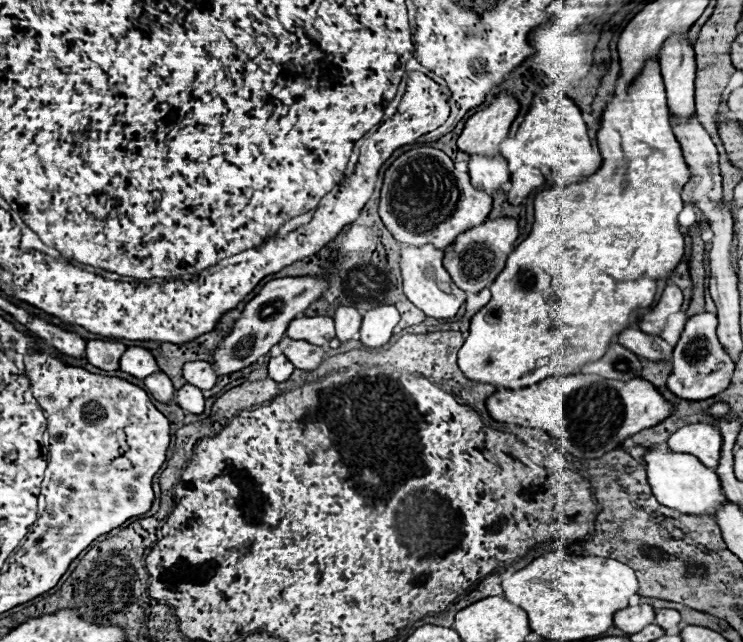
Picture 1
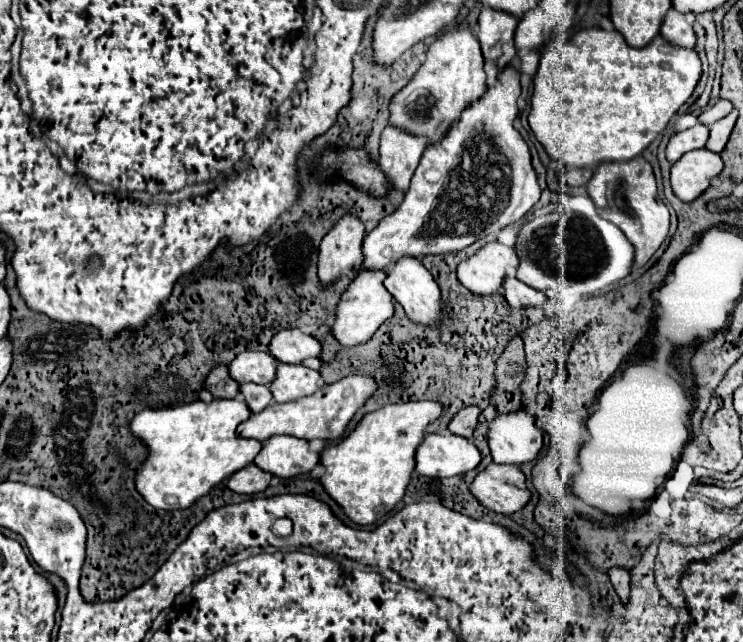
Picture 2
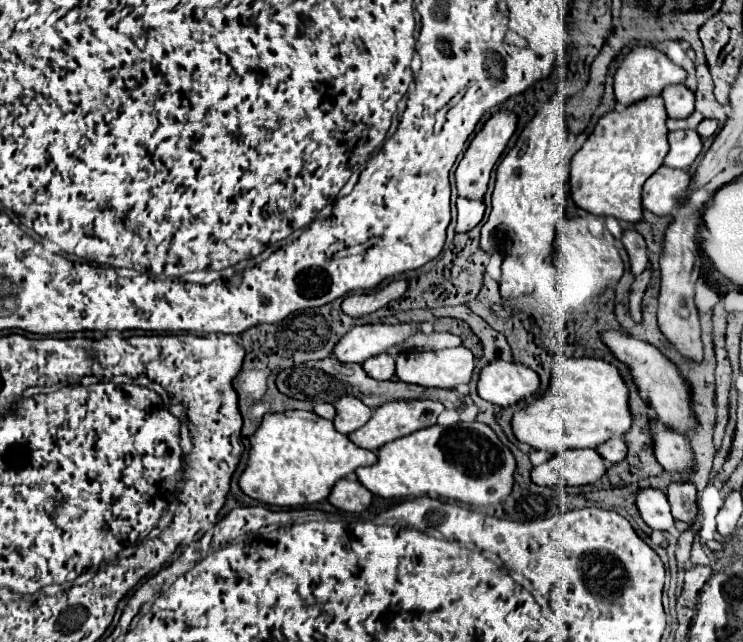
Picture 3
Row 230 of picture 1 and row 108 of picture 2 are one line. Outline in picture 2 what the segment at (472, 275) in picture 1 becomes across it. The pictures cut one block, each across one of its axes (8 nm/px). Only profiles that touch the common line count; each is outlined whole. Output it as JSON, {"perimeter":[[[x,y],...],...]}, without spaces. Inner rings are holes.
{"perimeter":[[[504,66],[498,72],[498,80],[494,86],[488,86],[484,96],[462,110],[456,124],[450,126],[448,136],[440,142],[426,146],[422,160],[412,176],[410,188],[404,194],[404,202],[392,212],[384,216],[380,224],[364,236],[362,254],[364,260],[354,274],[362,270],[386,270],[400,256],[426,256],[426,254],[446,254],[462,250],[476,240],[498,234],[504,226],[518,222],[538,200],[540,186],[536,180],[536,172],[532,168],[530,148],[514,128],[514,120],[518,116],[518,96],[520,96],[520,72],[514,66]]]}

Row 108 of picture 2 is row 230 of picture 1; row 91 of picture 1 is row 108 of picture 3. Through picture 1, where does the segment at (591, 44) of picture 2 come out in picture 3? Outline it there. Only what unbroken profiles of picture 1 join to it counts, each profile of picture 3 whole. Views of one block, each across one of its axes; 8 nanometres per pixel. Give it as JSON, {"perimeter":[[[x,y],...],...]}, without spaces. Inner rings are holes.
{"perimeter":[[[662,96],[640,100],[622,112],[602,116],[584,146],[574,154],[570,168],[570,194],[578,208],[594,216],[614,216],[624,222],[642,218],[642,186],[664,164],[668,154],[666,110]]]}

